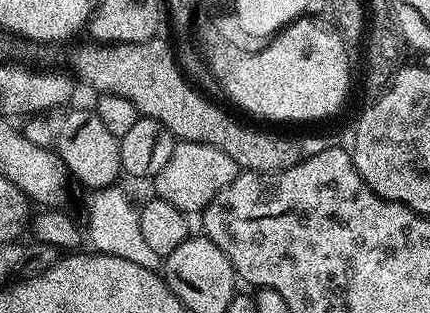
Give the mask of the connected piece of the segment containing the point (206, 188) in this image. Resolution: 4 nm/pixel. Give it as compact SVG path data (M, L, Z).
M179 141L176 142L173 153L169 153L169 161L165 161L165 165L161 165L161 169L155 174L154 194L169 201L169 205L173 205L178 211L201 213L211 204L213 197L217 197L217 193L221 193L221 189L225 189L225 185L232 183L239 174L241 169L237 161L229 157L229 153L221 153L221 149L213 145Z

